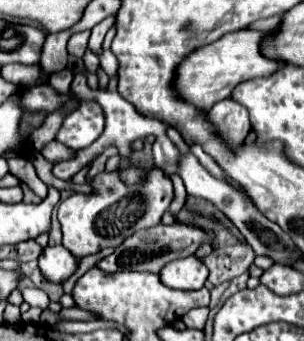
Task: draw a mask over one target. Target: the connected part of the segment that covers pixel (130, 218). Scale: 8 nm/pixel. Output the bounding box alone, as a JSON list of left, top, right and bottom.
[58,169,174,259]

